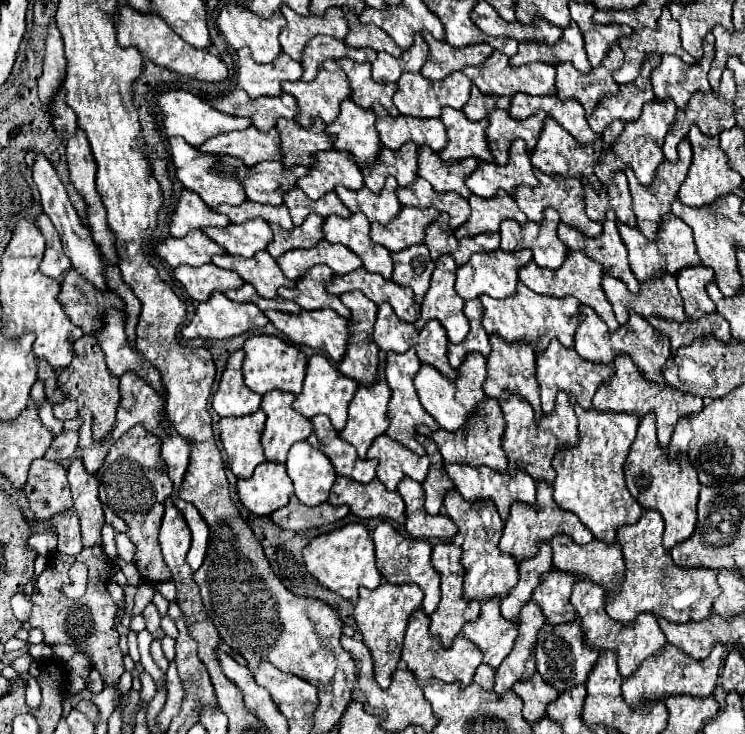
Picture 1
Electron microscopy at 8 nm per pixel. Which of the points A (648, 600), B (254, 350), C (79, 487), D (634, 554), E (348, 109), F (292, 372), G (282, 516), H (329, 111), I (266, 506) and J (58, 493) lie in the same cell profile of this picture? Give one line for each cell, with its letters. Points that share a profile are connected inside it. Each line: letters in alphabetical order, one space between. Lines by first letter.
A D
B F
C
E
G
H
I
J

